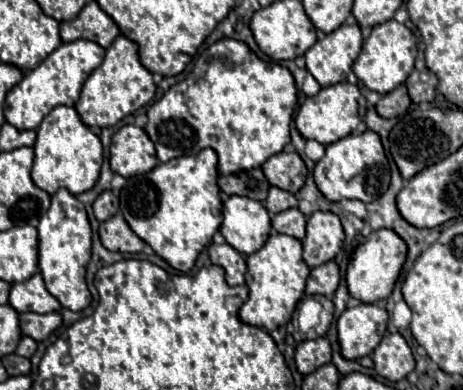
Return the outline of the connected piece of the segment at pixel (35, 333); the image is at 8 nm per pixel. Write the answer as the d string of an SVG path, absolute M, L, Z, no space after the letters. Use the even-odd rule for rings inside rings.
M58 311L44 313L44 315L40 315L40 313L22 313L20 315L22 333L36 341L48 339L50 333L54 333L60 325L62 325L62 315Z

